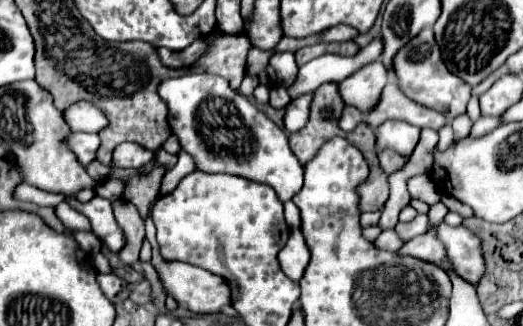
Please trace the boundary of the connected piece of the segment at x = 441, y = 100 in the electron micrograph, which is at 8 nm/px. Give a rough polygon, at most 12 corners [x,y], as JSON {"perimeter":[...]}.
{"perimeter":[[433,29],[395,57],[401,91],[453,121],[471,85],[449,73]]}

